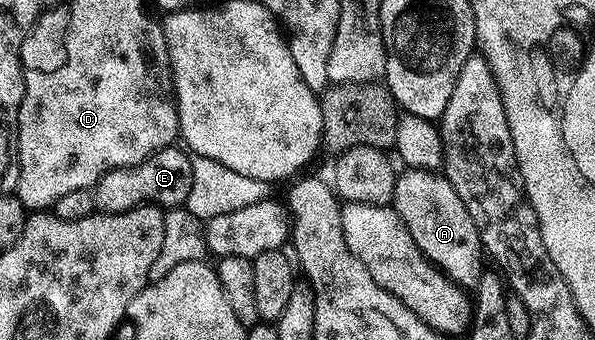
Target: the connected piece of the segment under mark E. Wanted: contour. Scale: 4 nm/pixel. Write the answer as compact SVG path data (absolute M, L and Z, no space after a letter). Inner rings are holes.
M179 147L162 149L141 163L117 167L101 175L101 179L93 186L95 208L101 213L120 213L138 205L157 205L170 211L174 205L186 206L189 187L193 187L191 157Z

